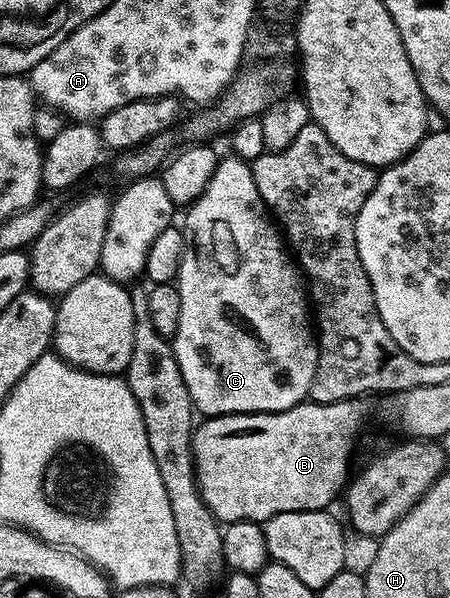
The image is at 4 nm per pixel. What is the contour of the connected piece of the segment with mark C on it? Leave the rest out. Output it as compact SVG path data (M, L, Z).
M233 155L223 156L218 162L208 187L197 197L193 205L185 210L185 213L186 250L182 256L180 271L176 278L176 284L180 291L180 327L172 338L172 344L176 363L180 363L180 375L184 375L184 387L188 387L188 395L192 399L195 410L206 417L221 417L223 413L288 411L292 407L303 404L310 395L312 375L316 375L316 359L318 358L316 329L312 324L308 289L304 284L303 274L300 272L295 258L288 252L287 242L284 240L279 226L268 216L268 210L262 201L260 191L256 191L256 179L252 179L249 164Z

